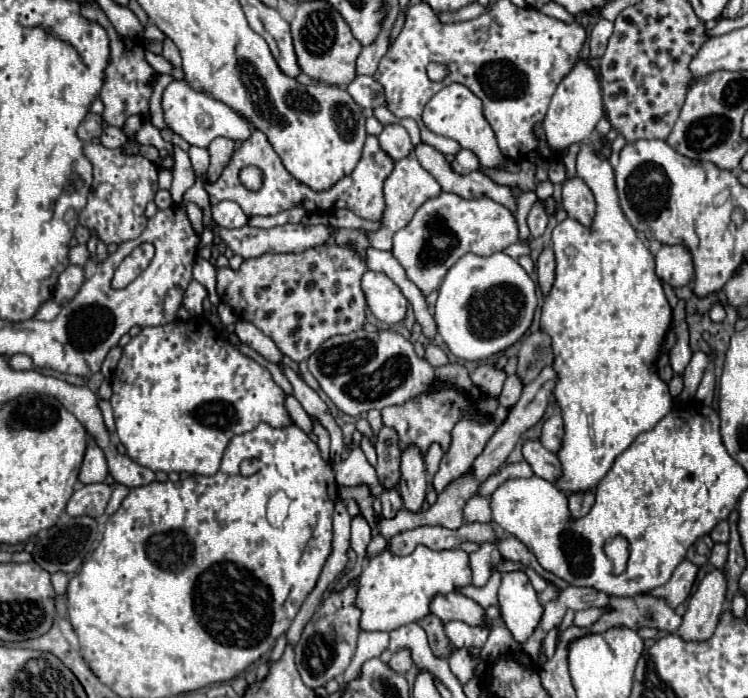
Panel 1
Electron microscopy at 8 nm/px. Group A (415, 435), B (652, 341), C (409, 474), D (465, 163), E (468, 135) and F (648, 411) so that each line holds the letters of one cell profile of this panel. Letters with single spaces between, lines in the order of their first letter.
A
B F
C
D
E

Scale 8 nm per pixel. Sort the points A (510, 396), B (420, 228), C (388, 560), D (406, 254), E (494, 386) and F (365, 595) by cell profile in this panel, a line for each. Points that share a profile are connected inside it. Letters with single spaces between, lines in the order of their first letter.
A
B D
C F
E

